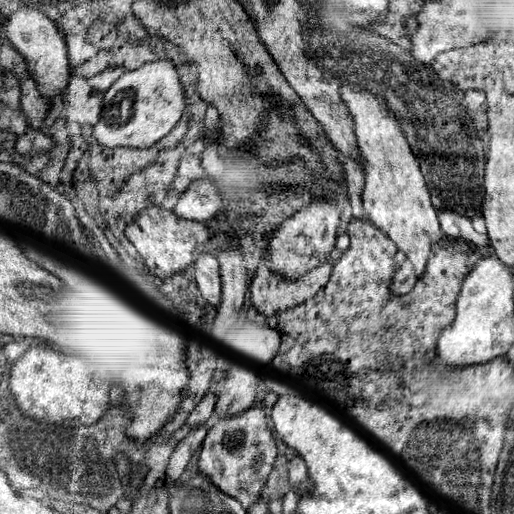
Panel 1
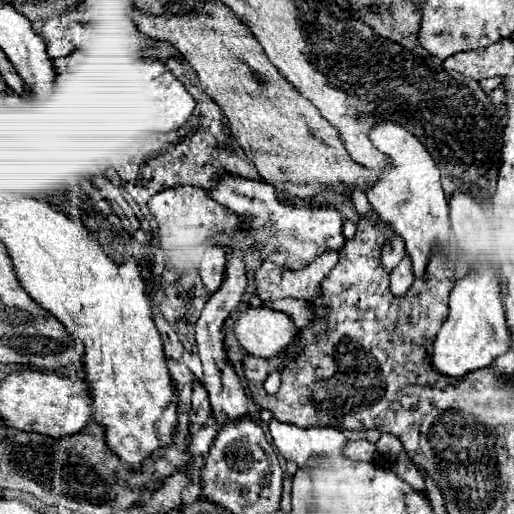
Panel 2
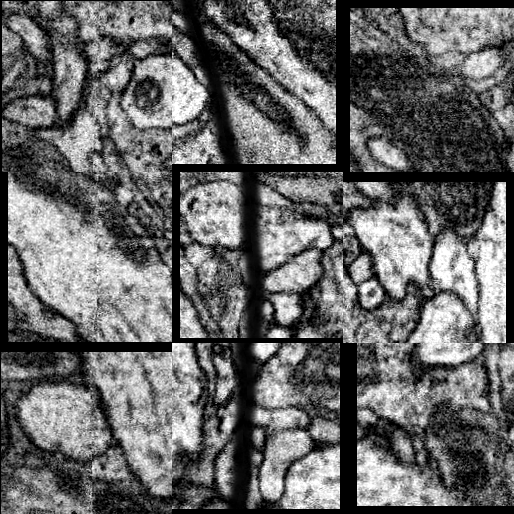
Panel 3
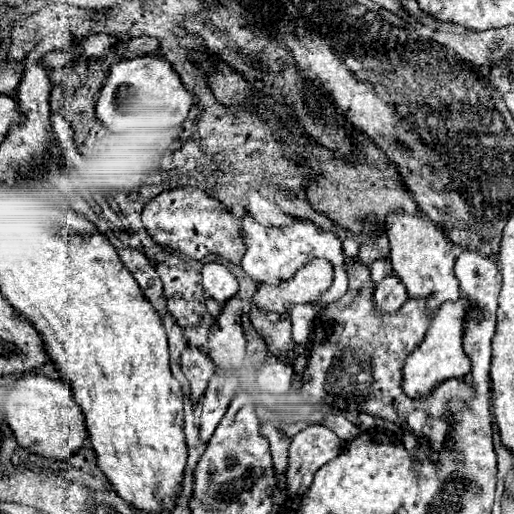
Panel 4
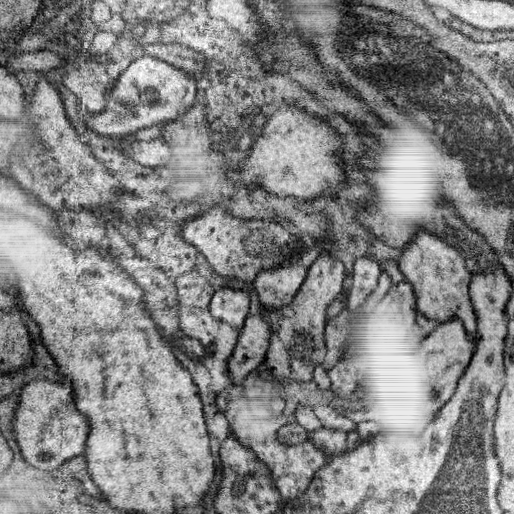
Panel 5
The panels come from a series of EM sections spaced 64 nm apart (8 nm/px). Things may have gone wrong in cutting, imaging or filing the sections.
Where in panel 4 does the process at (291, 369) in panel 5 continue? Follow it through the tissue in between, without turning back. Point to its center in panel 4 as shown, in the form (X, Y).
(317, 276)

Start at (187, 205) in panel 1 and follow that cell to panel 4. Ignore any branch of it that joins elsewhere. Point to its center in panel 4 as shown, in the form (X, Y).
(273, 255)

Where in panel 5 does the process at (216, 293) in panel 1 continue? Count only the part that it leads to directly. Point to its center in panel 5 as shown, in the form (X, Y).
(228, 305)

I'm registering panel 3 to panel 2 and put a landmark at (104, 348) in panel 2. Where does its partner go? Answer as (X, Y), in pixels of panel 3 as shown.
(123, 360)

